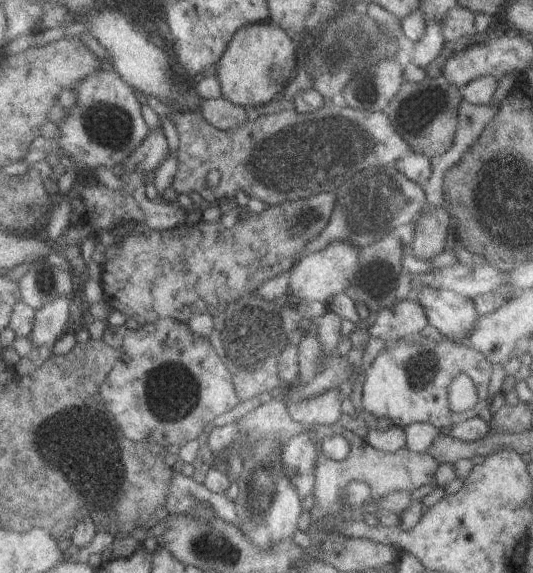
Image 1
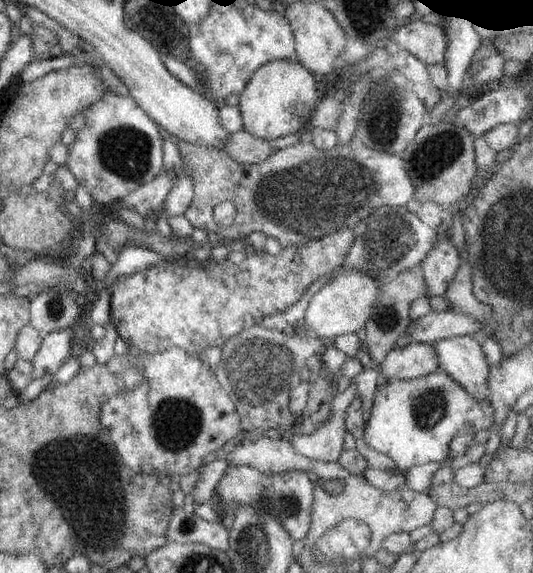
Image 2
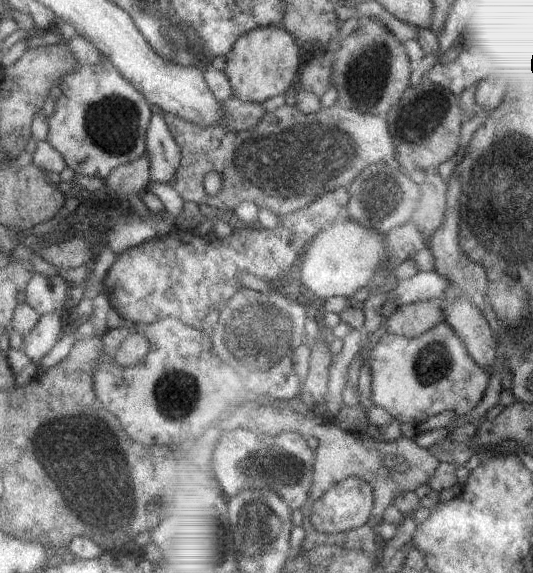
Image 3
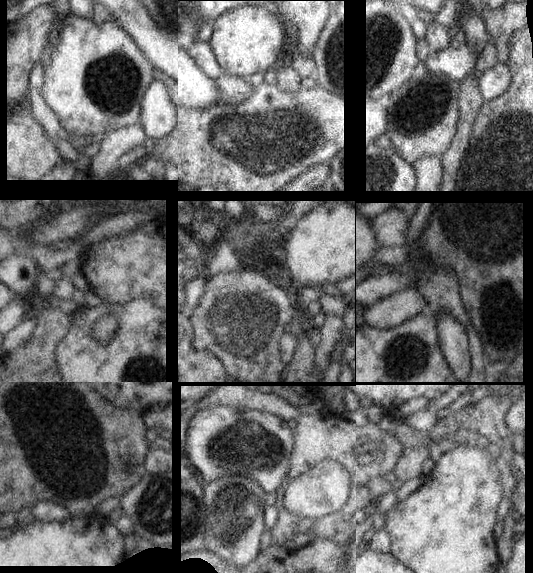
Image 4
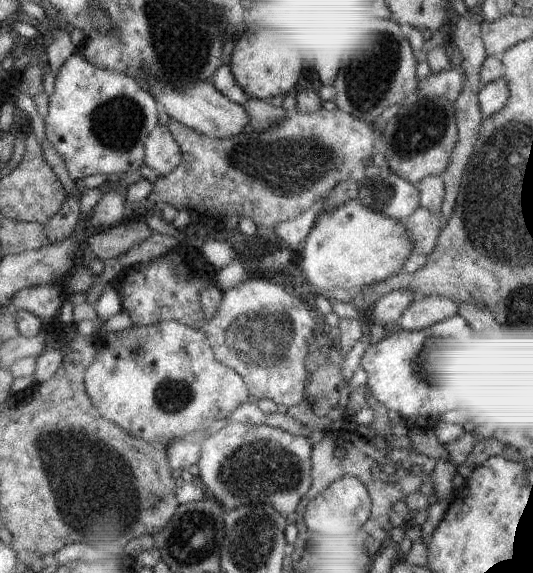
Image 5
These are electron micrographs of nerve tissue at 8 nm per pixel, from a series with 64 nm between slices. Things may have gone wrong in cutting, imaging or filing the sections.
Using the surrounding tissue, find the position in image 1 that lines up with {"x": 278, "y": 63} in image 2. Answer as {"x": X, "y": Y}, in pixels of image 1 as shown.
{"x": 258, "y": 28}

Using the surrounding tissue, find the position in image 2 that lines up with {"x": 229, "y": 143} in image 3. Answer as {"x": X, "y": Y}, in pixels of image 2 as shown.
{"x": 243, "y": 176}

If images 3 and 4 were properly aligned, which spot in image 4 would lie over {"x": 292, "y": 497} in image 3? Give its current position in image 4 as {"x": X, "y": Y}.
{"x": 271, "y": 477}

